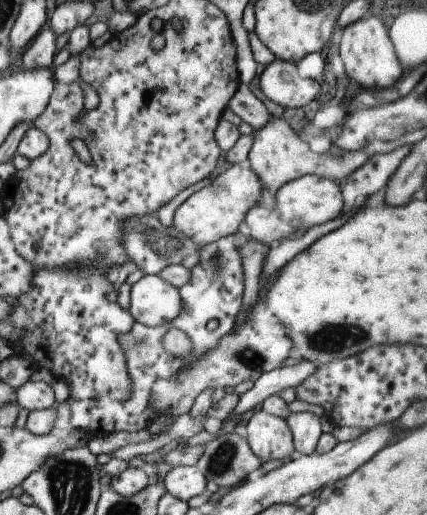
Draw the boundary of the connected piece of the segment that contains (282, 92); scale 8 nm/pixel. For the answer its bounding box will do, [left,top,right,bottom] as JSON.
[260,57,321,107]

